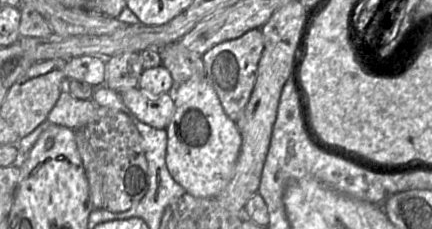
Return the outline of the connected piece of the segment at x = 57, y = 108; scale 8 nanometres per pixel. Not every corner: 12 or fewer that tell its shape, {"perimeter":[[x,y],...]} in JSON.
{"perimeter":[[63,89],[47,120],[73,130],[94,118],[91,99]]}

